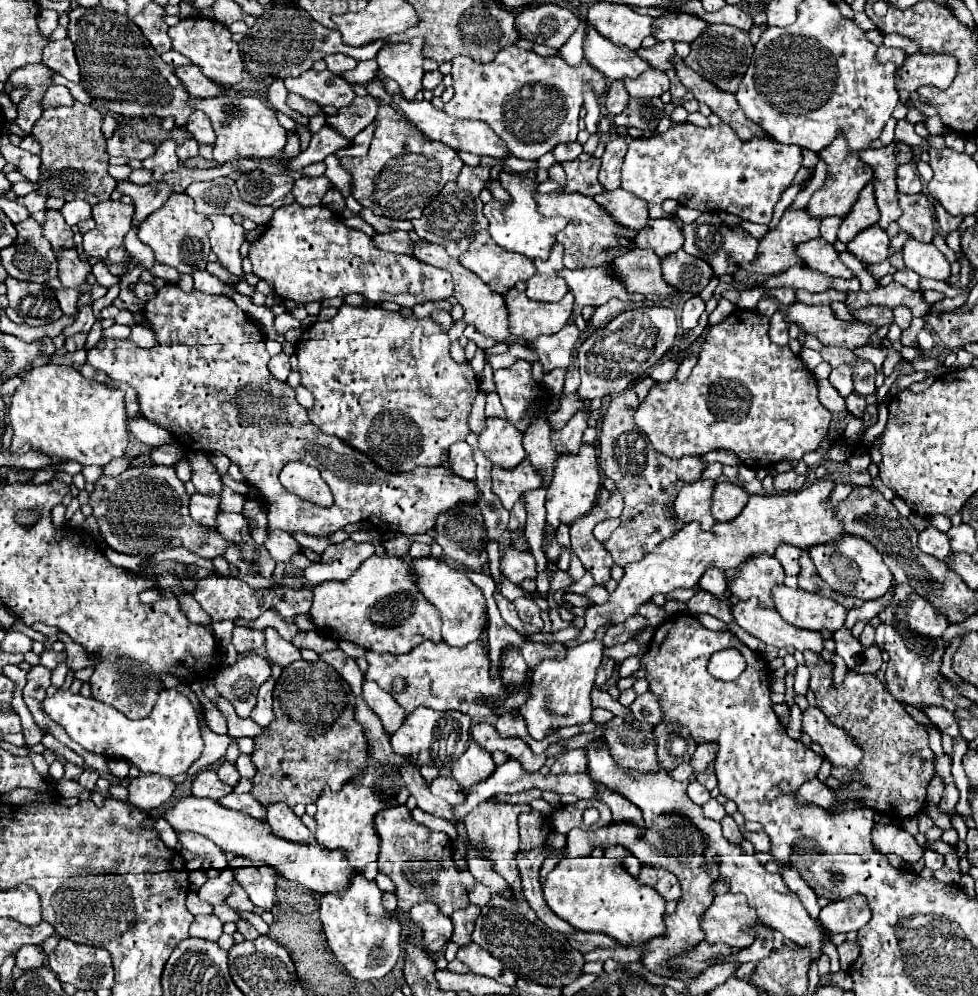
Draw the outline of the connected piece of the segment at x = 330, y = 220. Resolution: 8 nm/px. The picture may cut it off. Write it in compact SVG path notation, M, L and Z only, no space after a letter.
M297 202L273 212L261 240L251 242L249 260L253 274L273 284L281 300L321 302L335 296L361 294L367 300L395 302L411 308L429 300L453 296L449 272L419 262L413 256L381 252L367 234L353 230L327 206L301 206Z

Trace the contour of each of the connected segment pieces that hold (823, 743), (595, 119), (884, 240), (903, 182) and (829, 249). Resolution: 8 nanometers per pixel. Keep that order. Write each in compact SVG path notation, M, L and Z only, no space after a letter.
M809 706L807 710L803 710L801 730L823 748L825 758L835 766L855 768L863 758L861 748L841 728L833 726L817 706Z
M593 90L585 94L585 110L587 110L587 116L585 116L587 132L589 132L589 134L597 134L597 132L599 132L599 118L601 118L601 110L599 110L597 98L593 96Z
M877 224L865 232L859 232L859 236L855 236L855 240L851 240L847 246L853 256L867 264L883 262L889 256L889 236Z
M911 162L901 164L897 168L897 188L903 194L921 194L923 192L923 184L921 184L917 170Z
M815 238L805 244L799 244L795 250L805 262L805 266L819 270L829 278L847 278L847 280L853 278L853 272L841 262L839 252L833 248L833 244L825 242L823 238Z

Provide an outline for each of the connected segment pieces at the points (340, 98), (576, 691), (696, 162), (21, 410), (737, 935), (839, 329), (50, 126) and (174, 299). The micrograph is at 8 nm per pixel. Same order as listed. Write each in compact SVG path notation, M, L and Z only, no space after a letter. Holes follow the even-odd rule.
M307 70L299 78L287 78L285 88L293 94L299 94L311 102L317 102L319 106L351 106L355 92L353 88L337 74L323 70Z
M601 628L591 642L569 648L565 658L543 660L535 668L527 704L519 710L519 714L523 716L523 720L527 724L527 732L533 740L545 740L559 728L581 726L581 724L587 724L591 720L593 706L591 706L589 692L593 690L595 670L601 664L605 630L607 628Z
M725 122L707 128L677 124L661 136L629 142L621 168L621 188L655 204L673 198L681 206L701 212L729 212L741 220L769 224L773 206L799 168L801 148L797 146L777 144L773 138L741 142Z
M47 364L43 368L27 370L21 386L11 396L9 422L13 426L13 442L11 450L17 452L23 444L31 444L35 450L41 450L49 456L61 456L67 460L97 466L107 466L113 458L121 458L125 454L129 432L127 432L127 416L123 404L123 392L119 388L111 388L107 382L87 380L73 366L63 364Z
M741 894L715 896L711 908L701 916L701 926L711 944L725 942L739 950L753 944L755 924L757 916Z
M793 304L787 308L787 320L799 324L805 332L811 332L819 338L819 342L829 346L841 346L841 348L859 348L867 346L869 338L877 332L877 328L861 324L861 322L847 322L839 320L831 306L827 304Z
M75 102L65 108L47 108L37 120L33 134L41 144L41 162L49 168L51 176L41 182L39 190L49 196L59 196L63 200L81 198L95 206L97 202L109 200L115 190L115 180L109 176L109 154L105 152L105 136L101 132L101 112L93 106Z
M167 284L159 290L155 300L145 304L143 314L151 322L151 328L157 336L157 346L145 350L139 348L133 340L103 338L97 342L95 348L89 350L87 362L93 368L103 370L109 378L131 384L137 390L141 414L149 422L173 432L184 450L207 454L221 452L231 462L239 464L247 482L265 496L271 530L279 528L287 532L303 530L311 534L329 534L345 528L347 524L367 520L376 527L390 527L377 528L379 532L423 534L433 530L435 520L441 512L447 512L457 504L477 502L479 492L475 482L455 476L447 466L415 468L413 472L389 474L375 466L371 458L351 448L343 440L317 430L317 426L309 422L307 410L297 404L295 390L287 382L279 382L269 374L269 354L263 348L263 334L231 298L211 296L199 290L187 294L179 286ZM289 460L299 460L303 464L315 466L321 472L321 478L329 484L335 498L331 508L319 508L315 504L295 498L293 494L283 492L279 472Z

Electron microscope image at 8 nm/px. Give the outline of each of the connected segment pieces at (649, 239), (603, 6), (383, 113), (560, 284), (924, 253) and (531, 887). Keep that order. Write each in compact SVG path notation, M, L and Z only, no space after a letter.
M665 216L659 220L649 220L649 226L637 232L637 248L651 248L659 258L677 252L683 246L683 230L675 226L677 216Z
M597 2L587 12L587 24L601 36L619 46L637 50L645 36L651 34L651 16L641 16L629 6Z
M387 104L379 106L367 156L341 158L339 162L353 176L353 198L363 208L371 208L377 216L393 220L421 218L423 208L441 192L443 184L457 180L459 170L463 168L463 162L453 148L425 138L419 128L401 120Z
M555 244L551 256L547 260L535 260L535 276L527 282L527 296L539 302L559 302L567 292L569 286L557 272L563 268L563 248Z
M909 238L907 244L903 246L903 258L905 258L905 266L923 278L945 282L951 276L951 266L947 258L933 244L925 244L915 238Z
M535 848L531 852L523 852L516 854L515 859L521 876L521 888L523 888L523 896L529 902L529 906L533 908L533 912L551 928L557 930L561 934L571 934L573 928L569 924L565 924L565 920L561 920L557 914L553 914L553 910L547 906L545 898L543 898L543 888L541 888L541 880L539 880L539 870L541 864L547 856L545 848Z

